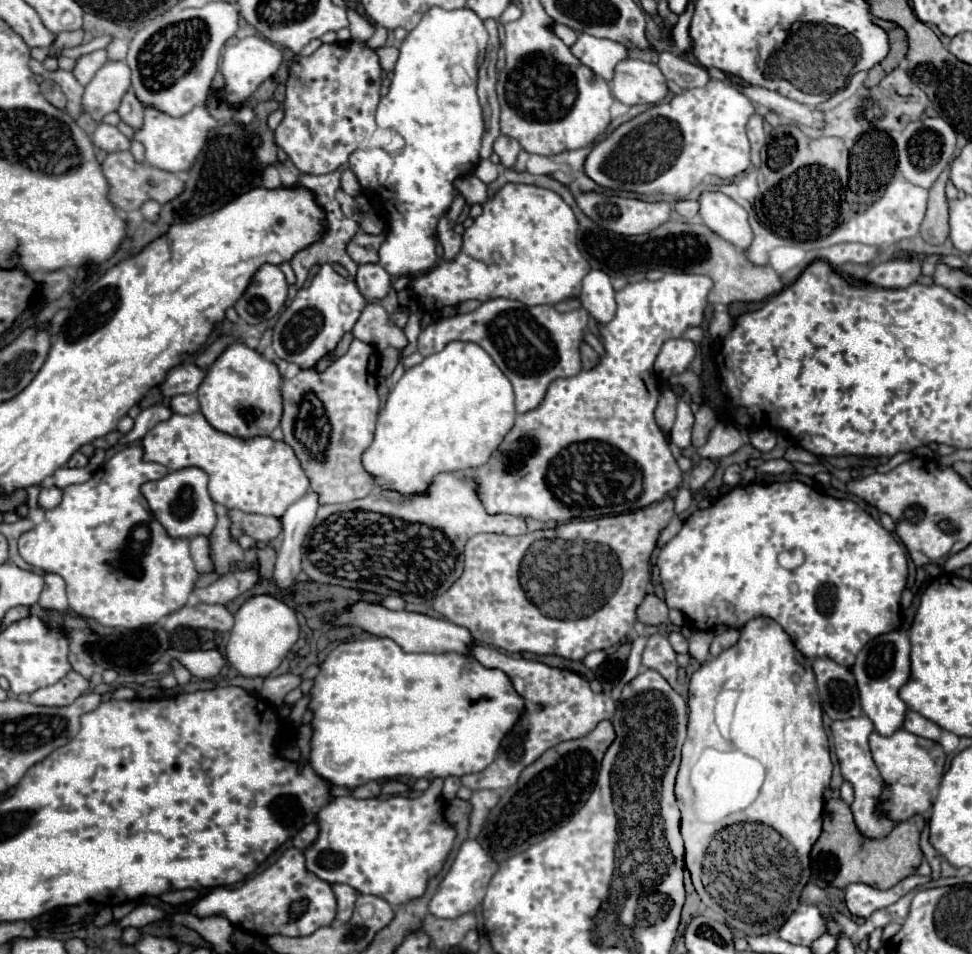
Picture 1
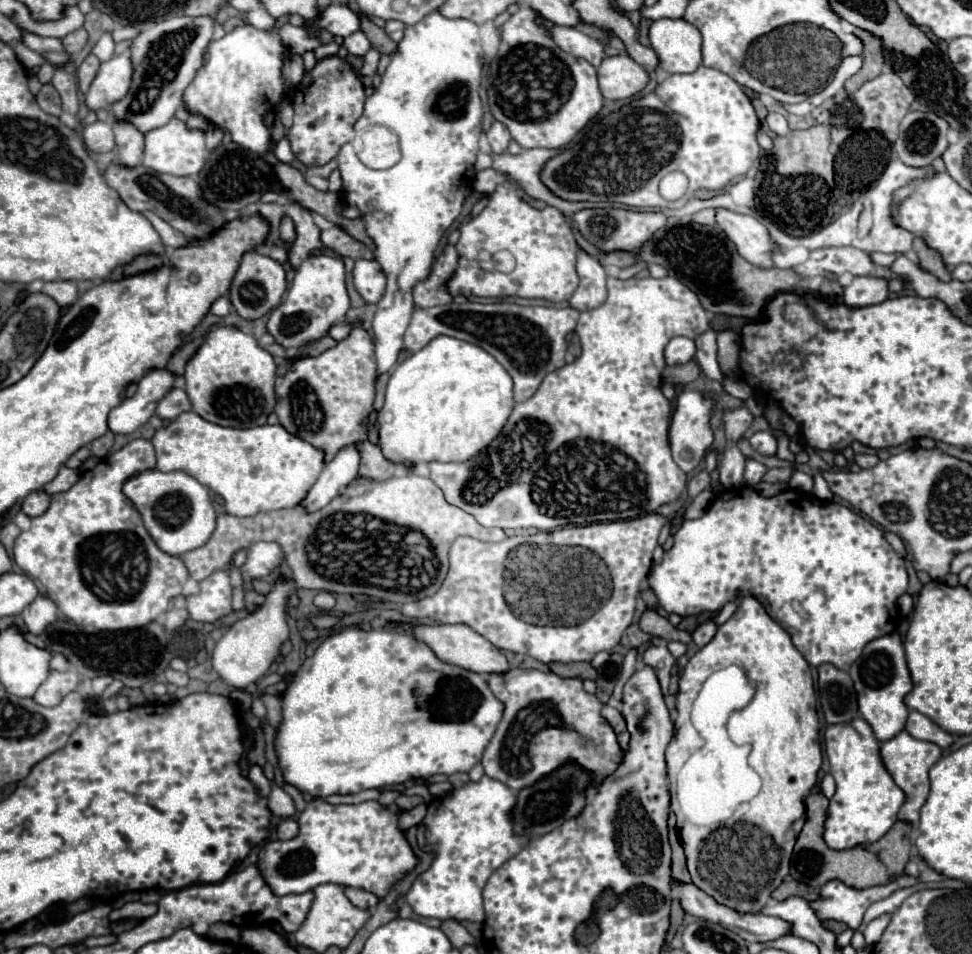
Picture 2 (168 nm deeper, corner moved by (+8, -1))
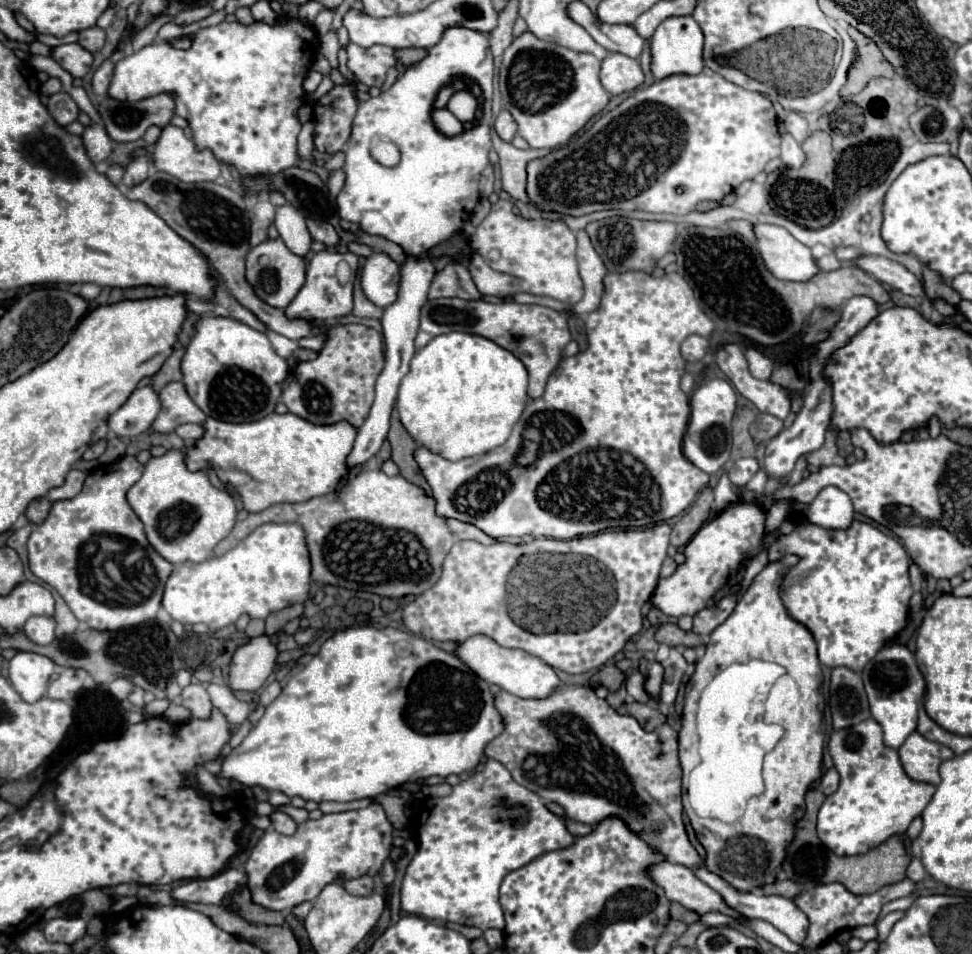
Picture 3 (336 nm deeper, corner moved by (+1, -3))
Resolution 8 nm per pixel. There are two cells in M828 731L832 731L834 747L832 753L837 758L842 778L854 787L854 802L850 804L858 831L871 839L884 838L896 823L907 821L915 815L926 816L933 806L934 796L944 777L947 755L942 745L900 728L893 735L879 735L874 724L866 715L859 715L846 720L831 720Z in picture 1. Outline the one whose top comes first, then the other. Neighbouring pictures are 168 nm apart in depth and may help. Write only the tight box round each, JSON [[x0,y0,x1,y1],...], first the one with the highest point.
[[827,714,895,839],[869,728,947,824]]

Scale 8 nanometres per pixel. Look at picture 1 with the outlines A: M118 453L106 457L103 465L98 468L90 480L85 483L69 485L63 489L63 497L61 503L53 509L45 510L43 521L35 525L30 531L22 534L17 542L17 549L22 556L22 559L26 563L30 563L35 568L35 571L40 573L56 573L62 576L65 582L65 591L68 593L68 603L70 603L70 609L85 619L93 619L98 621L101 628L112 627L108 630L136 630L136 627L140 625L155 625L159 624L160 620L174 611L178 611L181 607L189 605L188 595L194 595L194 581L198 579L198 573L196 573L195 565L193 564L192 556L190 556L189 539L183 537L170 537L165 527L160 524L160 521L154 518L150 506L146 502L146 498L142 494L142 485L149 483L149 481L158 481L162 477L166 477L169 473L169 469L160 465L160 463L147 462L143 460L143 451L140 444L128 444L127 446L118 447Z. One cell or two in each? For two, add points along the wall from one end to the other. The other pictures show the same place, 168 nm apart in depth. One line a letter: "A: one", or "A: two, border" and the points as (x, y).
A: one

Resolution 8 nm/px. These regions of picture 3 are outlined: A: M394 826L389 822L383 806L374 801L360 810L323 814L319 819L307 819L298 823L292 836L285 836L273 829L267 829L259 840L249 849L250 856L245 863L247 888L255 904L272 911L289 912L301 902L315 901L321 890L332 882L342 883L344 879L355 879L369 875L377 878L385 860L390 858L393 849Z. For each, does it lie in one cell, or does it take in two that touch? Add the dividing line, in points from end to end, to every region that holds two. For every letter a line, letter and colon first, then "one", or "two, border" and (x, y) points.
A: one

